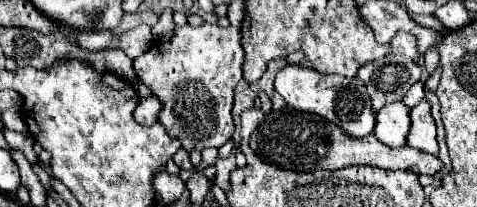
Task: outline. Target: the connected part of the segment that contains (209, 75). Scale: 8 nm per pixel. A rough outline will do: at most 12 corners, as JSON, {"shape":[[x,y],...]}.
{"shape":[[181,26],[133,60],[189,152],[235,130],[239,28]]}

